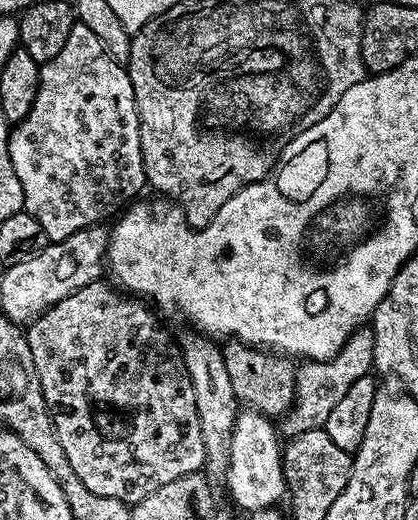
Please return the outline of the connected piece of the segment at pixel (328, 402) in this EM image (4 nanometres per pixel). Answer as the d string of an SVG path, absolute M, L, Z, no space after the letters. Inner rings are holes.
M364 326L359 328L345 342L345 346L331 360L308 360L300 363L295 370L295 402L291 408L282 417L281 432L284 437L290 438L300 436L314 428L326 429L327 419L333 410L333 406L337 406L337 402L347 393L349 386L353 386L353 382L357 382L357 378L368 375L375 367L375 355L373 354L373 342L375 336L372 334L370 327Z

